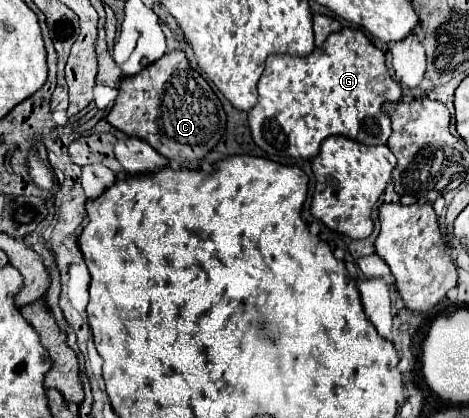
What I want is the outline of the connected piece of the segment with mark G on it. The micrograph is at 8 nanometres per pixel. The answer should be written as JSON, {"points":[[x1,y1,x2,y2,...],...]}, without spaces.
{"points":[[342,28,310,56,288,56,272,54,266,58,264,72,258,82,258,104,248,114,248,124,254,142,270,156,292,156,292,158,314,158,320,152,320,142,328,136,342,134,362,144,386,144,390,138,390,118,382,112,382,102,398,102,402,92,400,84,394,82,384,64,384,52,376,48,362,30]]}

